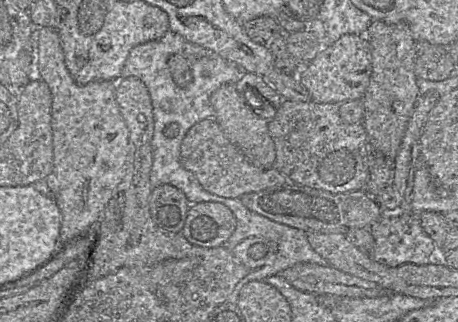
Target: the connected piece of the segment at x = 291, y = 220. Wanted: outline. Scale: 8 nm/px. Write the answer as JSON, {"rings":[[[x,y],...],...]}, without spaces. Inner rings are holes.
{"rings":[[[293,181],[259,192],[243,194],[239,199],[252,212],[305,233],[347,234],[353,228],[369,228],[385,216],[385,211],[377,200],[364,190],[331,193],[302,186]]]}

